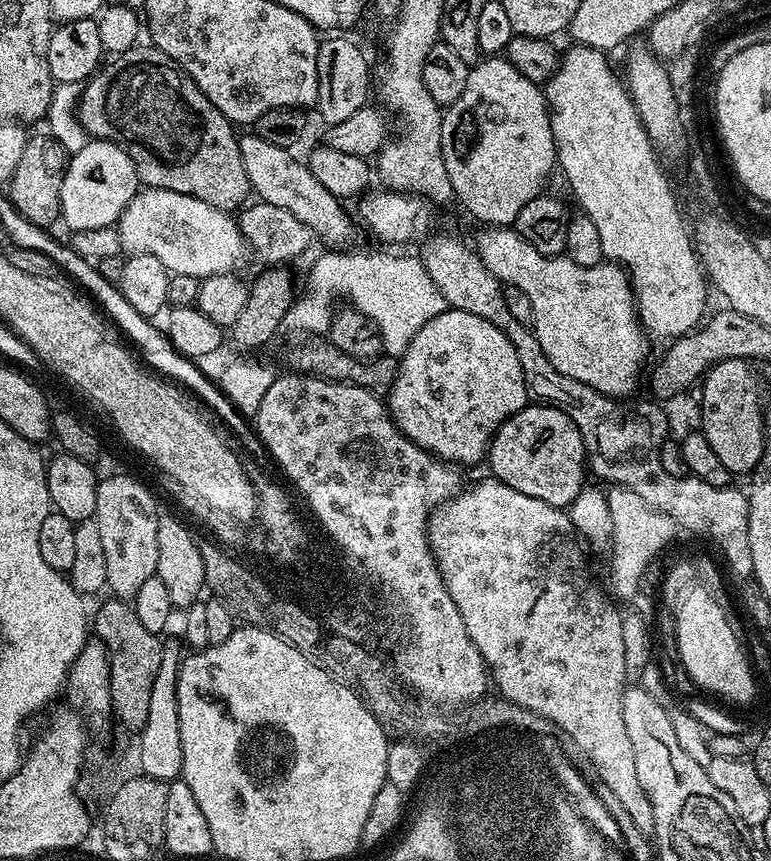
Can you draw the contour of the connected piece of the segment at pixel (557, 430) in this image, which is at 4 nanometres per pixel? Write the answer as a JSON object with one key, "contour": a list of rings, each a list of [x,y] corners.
{"contour":[[[529,403],[508,420],[503,420],[498,431],[492,435],[492,443],[486,453],[486,464],[492,467],[491,475],[495,479],[506,482],[506,486],[514,486],[514,490],[521,494],[530,494],[530,498],[542,498],[542,502],[555,508],[567,509],[586,486],[586,453],[582,434],[561,408],[554,408],[550,404]]]}

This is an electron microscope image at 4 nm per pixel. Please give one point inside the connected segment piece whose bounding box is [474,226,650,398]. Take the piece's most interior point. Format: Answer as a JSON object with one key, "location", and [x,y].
{"location":[585,319]}

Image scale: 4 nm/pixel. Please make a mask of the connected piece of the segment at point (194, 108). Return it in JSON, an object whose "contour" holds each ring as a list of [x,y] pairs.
{"contour":[[[155,46],[147,47],[127,48],[92,73],[80,93],[78,115],[82,126],[91,139],[114,142],[124,148],[130,162],[134,162],[141,185],[174,190],[227,213],[232,208],[239,209],[249,199],[252,183],[246,178],[246,166],[242,166],[237,129],[172,59]]]}

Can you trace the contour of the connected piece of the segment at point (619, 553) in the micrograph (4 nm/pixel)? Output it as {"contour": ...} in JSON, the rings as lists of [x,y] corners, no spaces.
{"contour":[[[612,486],[607,489],[606,495],[608,497],[608,505],[610,506],[610,526],[612,527],[612,538],[610,541],[610,549],[612,548],[612,588],[610,584],[610,592],[617,601],[623,602],[623,600],[632,600],[640,592],[640,583],[644,580],[644,575],[648,572],[648,567],[656,560],[656,555],[671,542],[672,539],[678,535],[678,529],[676,523],[670,518],[670,514],[662,514],[662,510],[654,510],[651,506],[642,498],[638,498],[638,494],[634,494],[634,490],[626,490],[619,486]]]}

